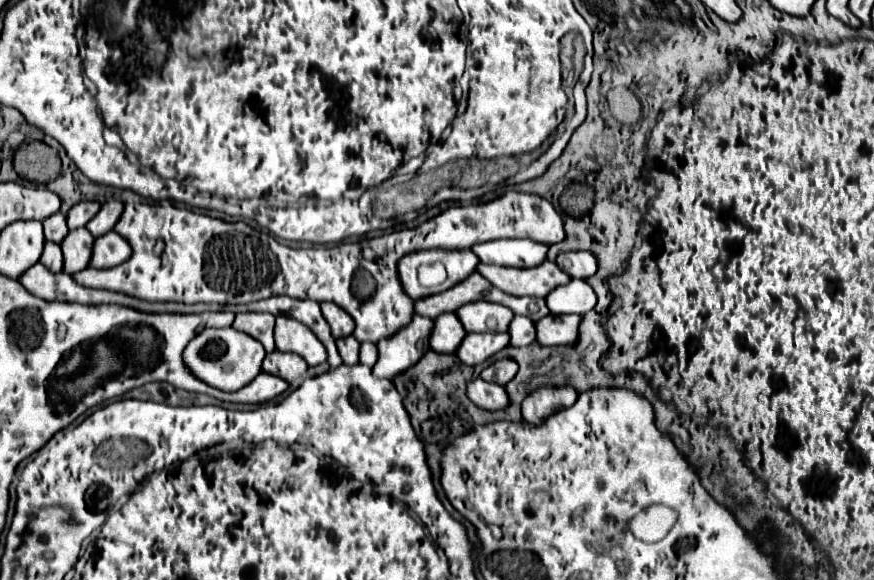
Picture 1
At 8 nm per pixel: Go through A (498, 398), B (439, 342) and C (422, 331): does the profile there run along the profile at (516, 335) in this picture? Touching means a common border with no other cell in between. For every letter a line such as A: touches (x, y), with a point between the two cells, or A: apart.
A: apart
B: apart
C: apart

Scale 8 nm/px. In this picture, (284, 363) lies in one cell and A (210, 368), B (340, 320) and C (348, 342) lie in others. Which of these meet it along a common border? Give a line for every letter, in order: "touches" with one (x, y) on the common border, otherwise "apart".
A: touches (262, 361)
B: apart
C: apart

